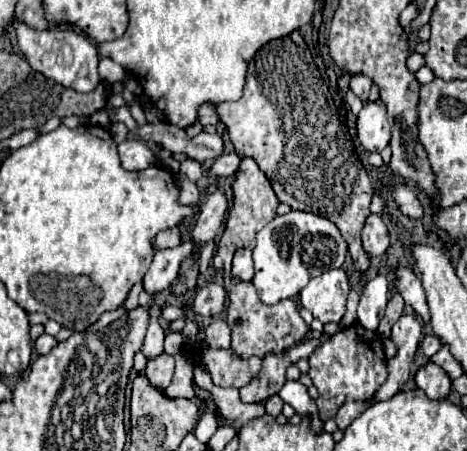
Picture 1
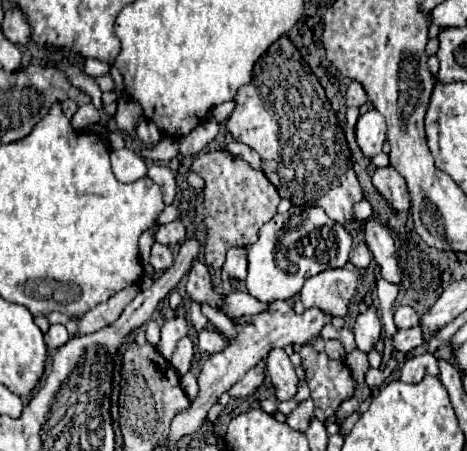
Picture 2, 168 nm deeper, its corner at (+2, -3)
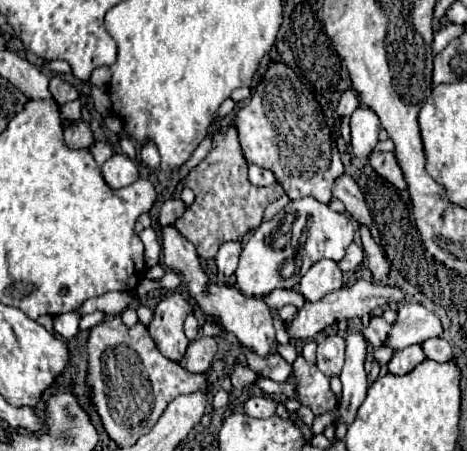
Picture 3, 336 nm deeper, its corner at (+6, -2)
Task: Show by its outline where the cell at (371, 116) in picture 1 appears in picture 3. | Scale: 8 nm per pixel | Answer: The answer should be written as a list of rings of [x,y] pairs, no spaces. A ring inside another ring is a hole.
[[[361,105],[351,115],[351,149],[357,159],[367,159],[379,141],[379,119],[377,115]]]

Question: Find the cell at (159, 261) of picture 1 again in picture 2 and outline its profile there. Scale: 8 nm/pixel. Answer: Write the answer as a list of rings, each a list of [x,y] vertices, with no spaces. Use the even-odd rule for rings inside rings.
[[[155,242],[153,248],[151,248],[149,264],[155,268],[155,272],[163,272],[163,270],[171,268],[171,264],[173,264],[173,254],[171,254],[169,246]]]

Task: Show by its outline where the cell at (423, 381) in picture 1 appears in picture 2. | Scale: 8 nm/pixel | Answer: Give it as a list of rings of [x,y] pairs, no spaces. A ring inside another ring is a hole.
[[[423,354],[423,356],[415,356],[405,360],[403,368],[401,368],[401,380],[415,384],[417,380],[423,380],[423,376],[433,374],[437,376],[437,360],[433,354]]]

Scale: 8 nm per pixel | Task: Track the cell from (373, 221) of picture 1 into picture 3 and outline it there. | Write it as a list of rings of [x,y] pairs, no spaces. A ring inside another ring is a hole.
[[[351,243],[347,247],[347,255],[339,261],[339,267],[341,267],[341,271],[355,271],[361,265],[361,261],[363,261],[363,249],[361,249],[361,245]]]

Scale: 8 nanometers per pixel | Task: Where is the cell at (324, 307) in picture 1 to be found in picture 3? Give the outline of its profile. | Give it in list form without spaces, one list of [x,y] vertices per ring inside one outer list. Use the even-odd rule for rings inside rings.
[[[317,261],[301,279],[299,291],[305,295],[307,301],[323,299],[327,293],[341,289],[343,283],[343,271],[335,261]]]

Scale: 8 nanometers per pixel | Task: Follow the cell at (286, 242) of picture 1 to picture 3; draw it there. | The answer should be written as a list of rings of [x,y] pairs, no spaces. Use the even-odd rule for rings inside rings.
[[[313,197],[295,199],[273,219],[263,221],[243,245],[239,267],[235,271],[237,285],[249,297],[263,297],[273,289],[293,289],[313,263],[321,259],[341,261],[353,237],[355,229],[349,217],[331,211],[325,203],[319,203]]]

